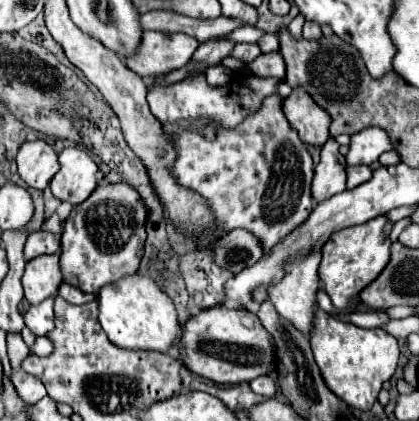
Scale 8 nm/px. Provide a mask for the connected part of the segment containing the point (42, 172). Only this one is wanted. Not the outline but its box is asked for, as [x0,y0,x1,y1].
[17,139,59,189]

